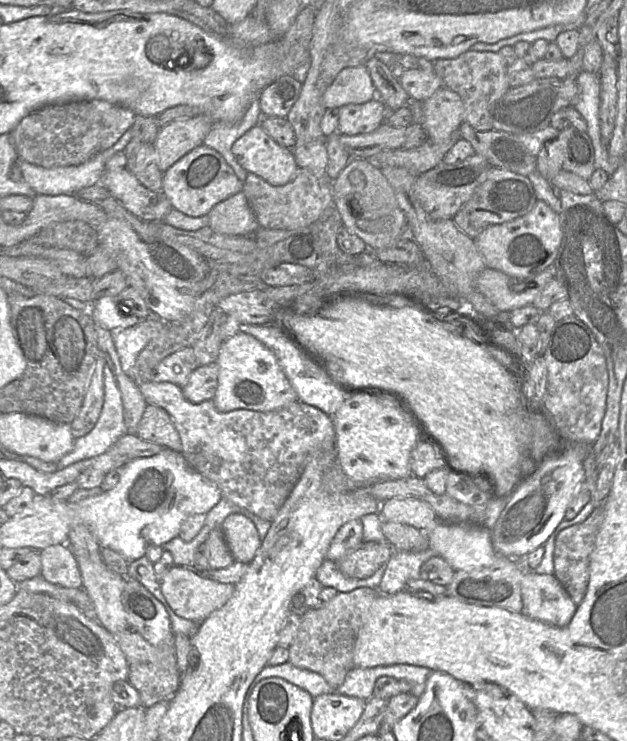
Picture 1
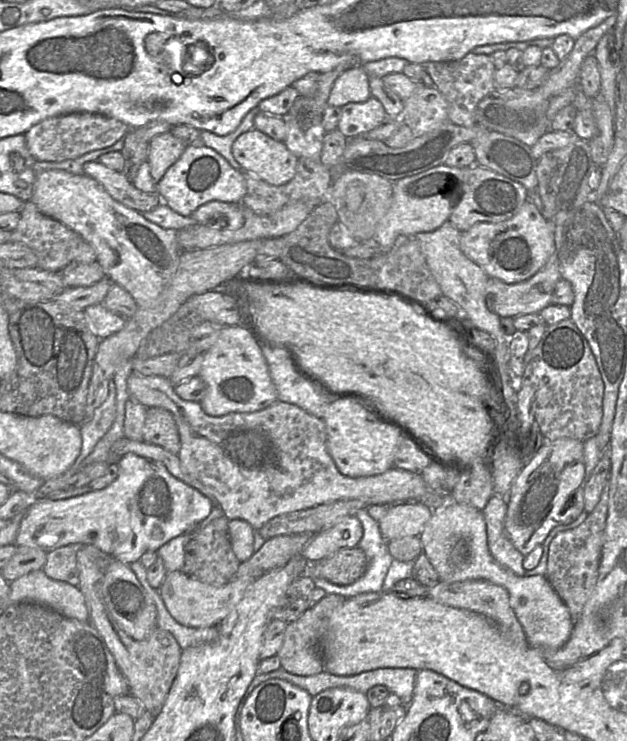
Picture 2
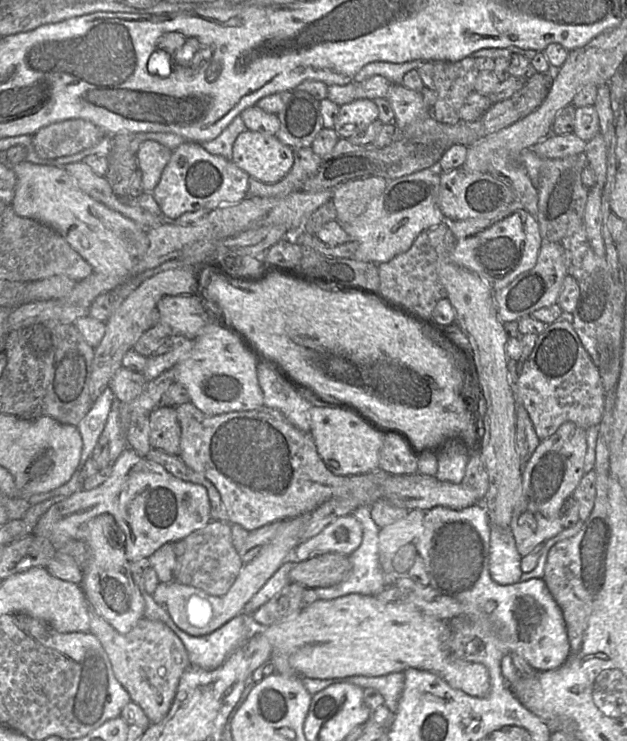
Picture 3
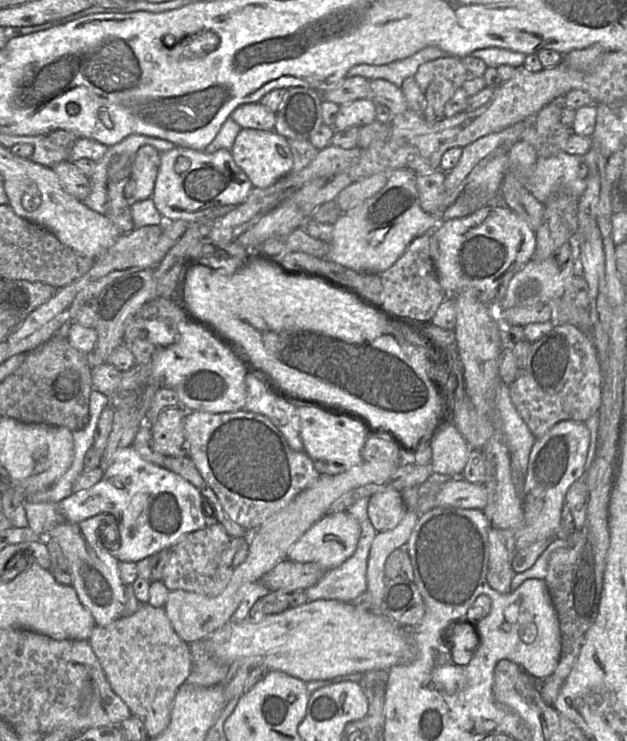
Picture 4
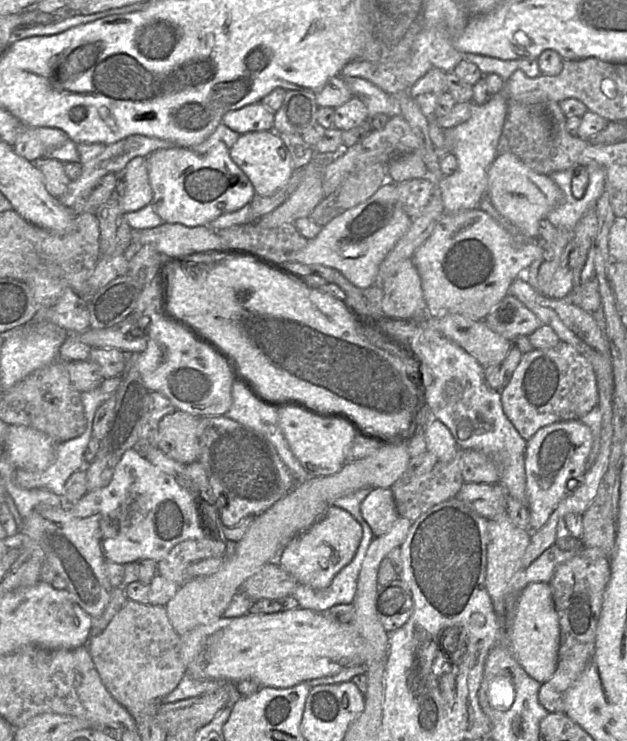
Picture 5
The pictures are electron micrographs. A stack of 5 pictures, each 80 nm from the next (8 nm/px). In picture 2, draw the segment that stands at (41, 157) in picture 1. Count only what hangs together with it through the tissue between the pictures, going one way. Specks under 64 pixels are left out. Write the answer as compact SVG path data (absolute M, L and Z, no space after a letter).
M71 113L44 119L33 125L24 135L27 149L35 160L61 162L107 148L128 132L129 127L114 118L93 113Z

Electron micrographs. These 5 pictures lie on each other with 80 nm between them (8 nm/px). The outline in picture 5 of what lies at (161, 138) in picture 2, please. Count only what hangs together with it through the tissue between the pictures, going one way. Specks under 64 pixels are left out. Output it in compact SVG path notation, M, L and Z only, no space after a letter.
M147 157L133 158L122 172L121 179L124 181L124 192L120 207L125 214L151 204L152 188L148 176Z

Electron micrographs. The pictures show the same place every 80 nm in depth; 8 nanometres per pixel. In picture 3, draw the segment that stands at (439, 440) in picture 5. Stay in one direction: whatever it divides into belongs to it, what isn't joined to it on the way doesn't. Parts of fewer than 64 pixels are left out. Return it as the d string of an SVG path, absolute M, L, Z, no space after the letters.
M448 436L433 446L437 455L436 477L454 484L462 483L469 459L470 443L458 436Z

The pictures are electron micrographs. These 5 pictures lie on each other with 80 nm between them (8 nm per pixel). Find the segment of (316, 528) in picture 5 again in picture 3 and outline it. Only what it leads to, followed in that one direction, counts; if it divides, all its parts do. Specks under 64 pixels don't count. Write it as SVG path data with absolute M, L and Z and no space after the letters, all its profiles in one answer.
M350 513L336 518L317 535L300 542L291 557L305 561L327 553L349 555L360 546L362 538L361 523Z

